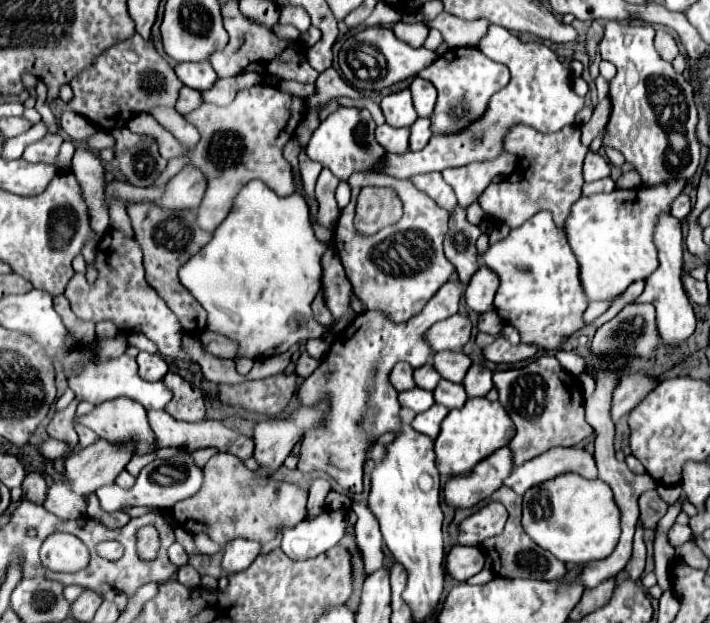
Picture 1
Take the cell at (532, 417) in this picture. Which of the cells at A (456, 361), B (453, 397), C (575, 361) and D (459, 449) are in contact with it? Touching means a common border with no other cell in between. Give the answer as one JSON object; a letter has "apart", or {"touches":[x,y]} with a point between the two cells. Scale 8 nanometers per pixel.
{"A":"apart","B":"apart","C":{"touches":[562,365]},"D":{"touches":[510,419]}}

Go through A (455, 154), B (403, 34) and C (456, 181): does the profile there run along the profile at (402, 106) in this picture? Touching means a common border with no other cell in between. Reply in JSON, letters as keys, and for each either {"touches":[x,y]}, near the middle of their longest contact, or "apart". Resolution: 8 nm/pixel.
{"A":"apart","B":"apart","C":"apart"}

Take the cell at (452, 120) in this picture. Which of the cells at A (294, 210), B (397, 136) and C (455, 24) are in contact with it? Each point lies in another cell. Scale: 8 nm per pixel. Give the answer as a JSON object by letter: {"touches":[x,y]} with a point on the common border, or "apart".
{"A":"apart","B":"apart","C":{"touches":[463,47]}}

